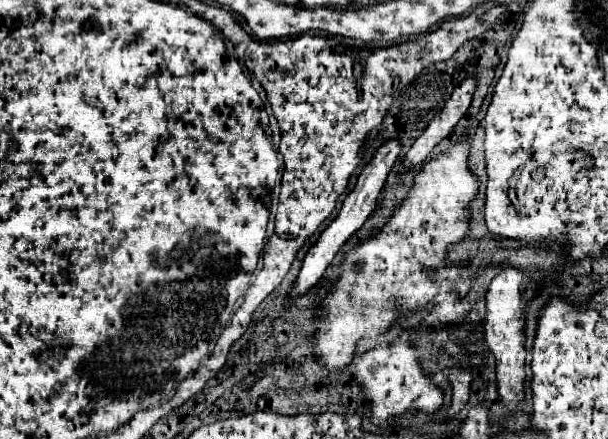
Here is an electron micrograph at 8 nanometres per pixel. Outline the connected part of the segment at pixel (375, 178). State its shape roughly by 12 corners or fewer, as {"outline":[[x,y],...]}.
{"outline":[[401,142],[375,150],[337,218],[307,252],[291,298],[319,282],[375,210]]}

